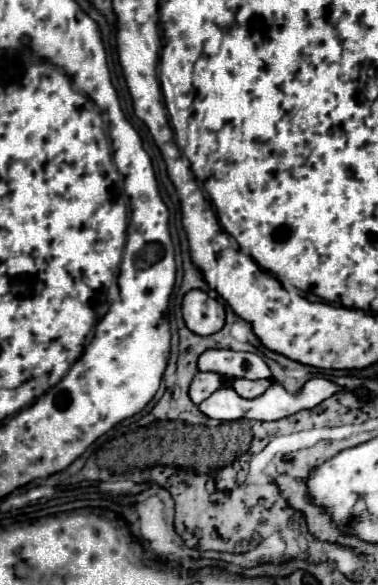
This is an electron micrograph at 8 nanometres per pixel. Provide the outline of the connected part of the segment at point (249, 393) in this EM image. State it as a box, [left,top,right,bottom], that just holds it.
[233,379,269,399]

